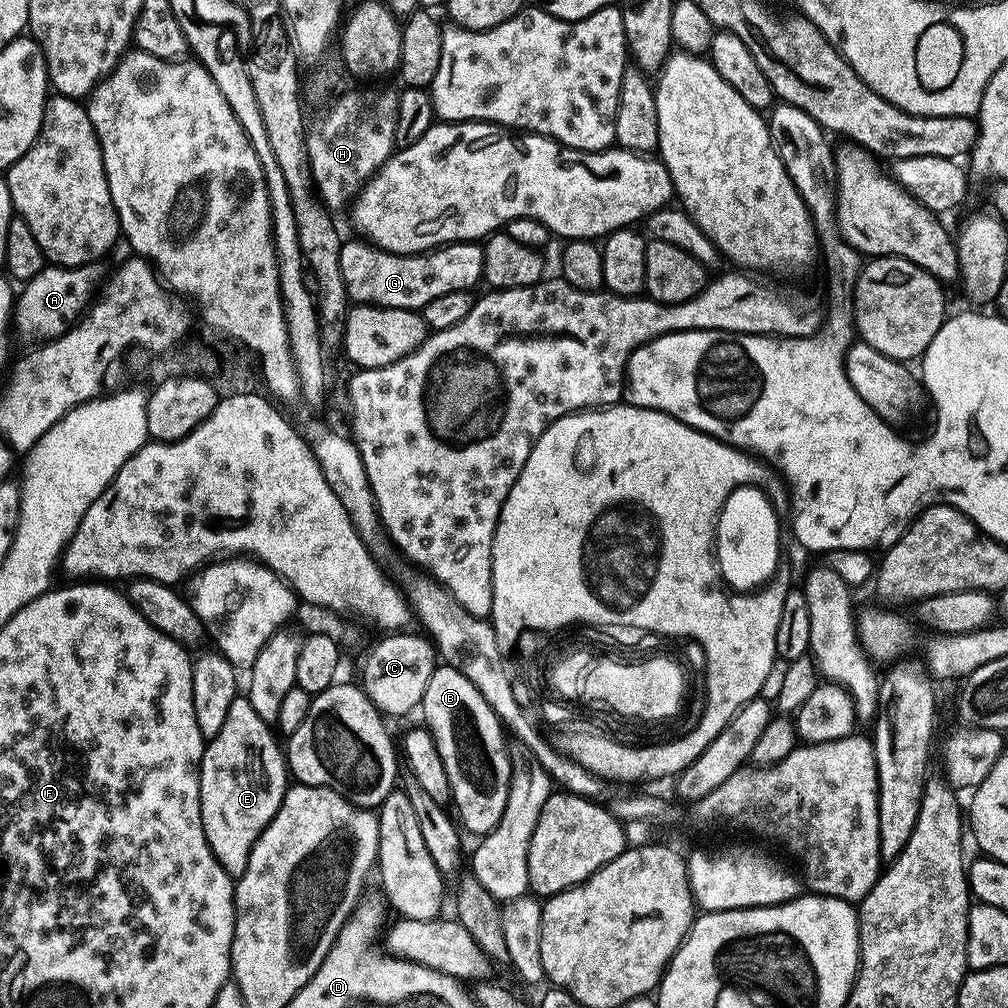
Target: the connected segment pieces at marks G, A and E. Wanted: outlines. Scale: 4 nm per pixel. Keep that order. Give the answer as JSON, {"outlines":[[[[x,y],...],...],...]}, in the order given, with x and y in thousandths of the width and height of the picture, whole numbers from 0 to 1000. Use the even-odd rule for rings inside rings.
{"outlines":[[[[353,236],[357,238],[342,237],[337,244],[337,267],[339,268],[339,280],[345,289],[346,299],[353,302],[374,302],[380,306],[407,306],[410,308],[419,308],[423,304],[423,300],[431,300],[431,296],[436,296],[438,292],[446,292],[450,288],[468,288],[471,282],[477,281],[480,273],[480,247],[472,240],[453,240],[450,242],[441,242],[435,246],[430,246],[427,250],[415,250],[411,254],[396,254],[390,250],[384,250],[378,246],[374,246],[372,242],[361,236]]],[[[98,261],[82,262],[80,266],[45,264],[38,272],[34,272],[34,276],[26,279],[21,290],[19,287],[14,302],[15,324],[20,324],[28,333],[41,333],[41,338],[44,339],[61,333],[79,315],[96,289],[100,277],[99,265]]],[[[236,688],[228,696],[220,724],[202,740],[198,757],[200,823],[204,823],[204,835],[208,835],[212,851],[231,871],[237,871],[244,863],[252,835],[276,808],[276,800],[280,800],[280,792],[288,781],[284,746],[273,729],[267,715],[256,712],[245,689]]]]}

